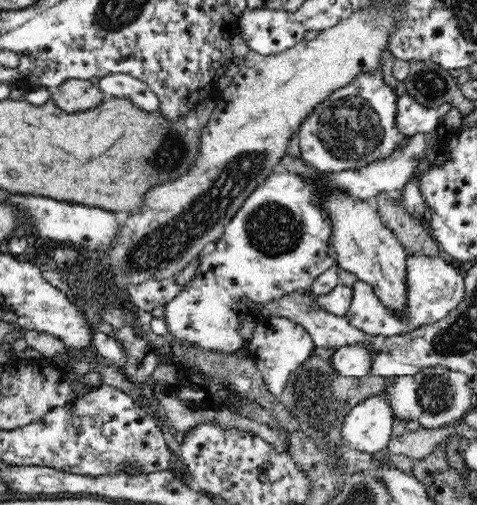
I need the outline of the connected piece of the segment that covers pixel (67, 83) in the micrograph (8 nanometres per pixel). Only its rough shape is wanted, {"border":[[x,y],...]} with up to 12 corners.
{"border":[[89,79],[46,89],[67,114],[91,110],[105,99]]}

